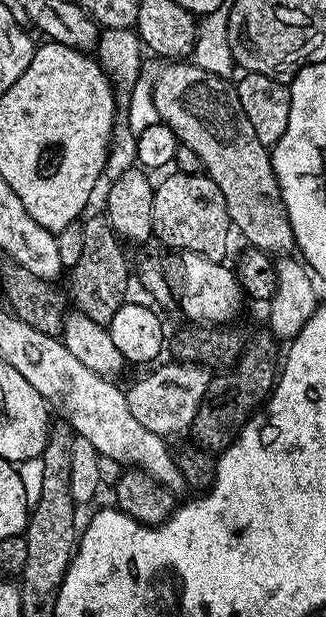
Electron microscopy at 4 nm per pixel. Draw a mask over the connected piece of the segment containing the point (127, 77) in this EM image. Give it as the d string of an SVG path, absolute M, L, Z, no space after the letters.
M103 28L97 36L94 48L97 63L112 86L115 98L115 125L112 126L111 145L108 147L107 163L104 166L104 177L107 182L117 180L123 173L133 170L137 164L137 135L130 131L128 115L132 91L138 79L139 69L144 60L144 47L140 36L133 28Z

